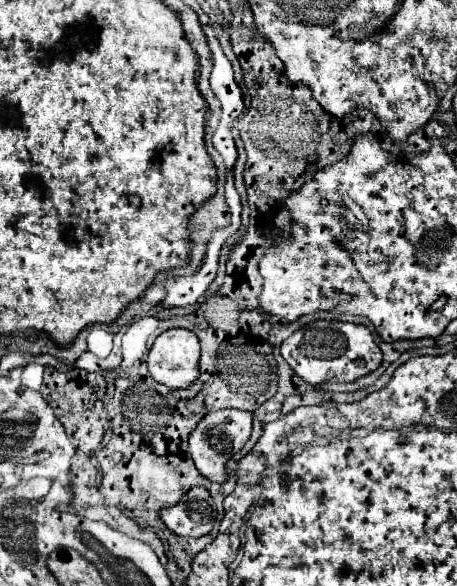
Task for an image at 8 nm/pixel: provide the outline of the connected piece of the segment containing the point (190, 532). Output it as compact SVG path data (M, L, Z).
M194 486L182 500L160 512L162 522L168 530L178 536L206 536L212 530L212 510L208 506L208 490L204 486Z

